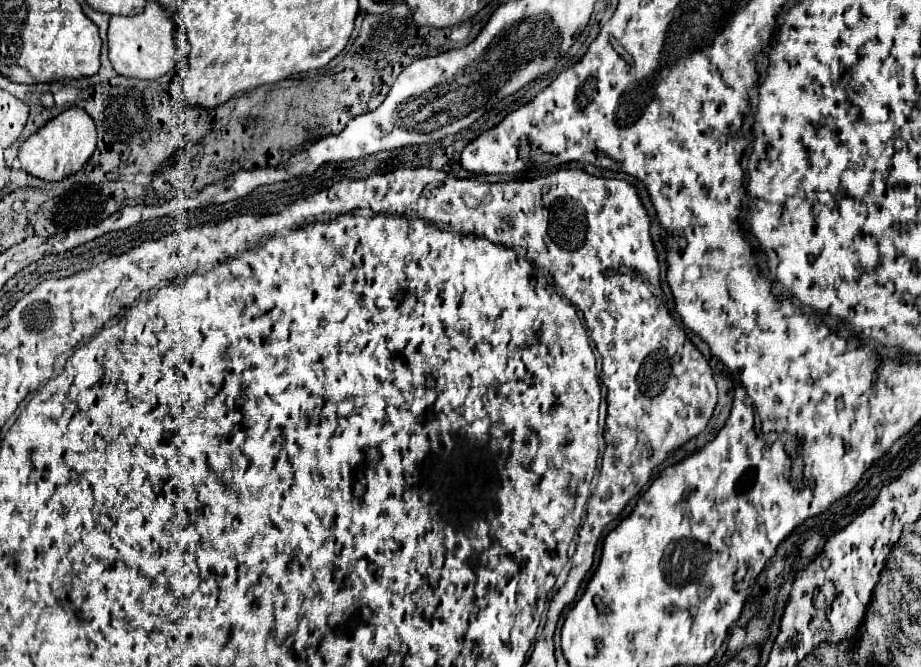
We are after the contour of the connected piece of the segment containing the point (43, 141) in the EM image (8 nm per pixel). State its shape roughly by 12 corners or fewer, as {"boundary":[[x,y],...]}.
{"boundary":[[68,108],[18,150],[42,180],[78,172],[96,148],[82,108]]}

